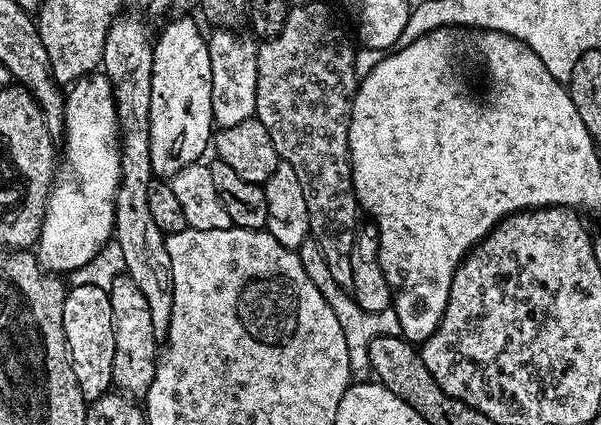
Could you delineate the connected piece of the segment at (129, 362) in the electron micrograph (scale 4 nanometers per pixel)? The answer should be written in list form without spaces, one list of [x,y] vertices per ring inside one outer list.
[[[125,274],[116,277],[112,282],[109,294],[116,338],[116,350],[112,354],[113,387],[127,397],[142,398],[145,397],[148,386],[152,386],[160,351],[160,336],[152,326],[148,298],[144,298],[140,286],[136,286],[136,282],[132,282],[132,278]]]

